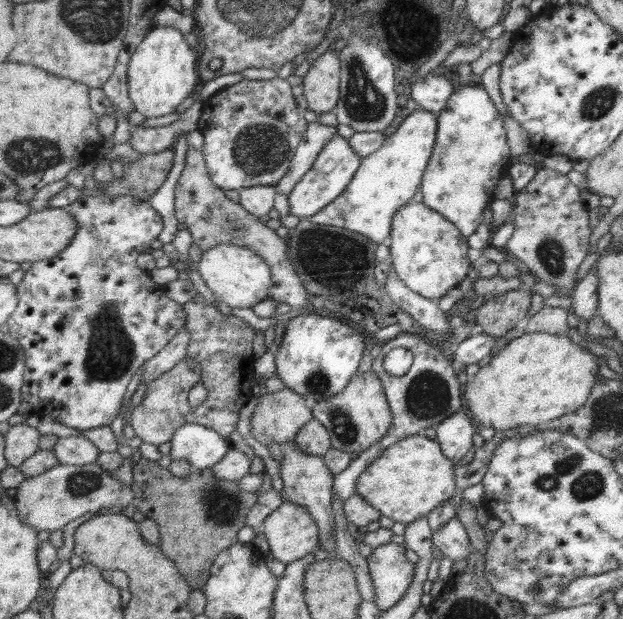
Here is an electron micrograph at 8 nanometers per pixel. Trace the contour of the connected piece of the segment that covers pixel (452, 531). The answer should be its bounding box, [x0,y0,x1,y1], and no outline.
[430,518,474,562]

